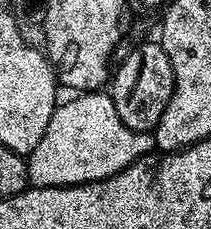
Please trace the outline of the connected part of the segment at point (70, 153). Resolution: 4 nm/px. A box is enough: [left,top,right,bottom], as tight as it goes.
[28,91,155,188]

